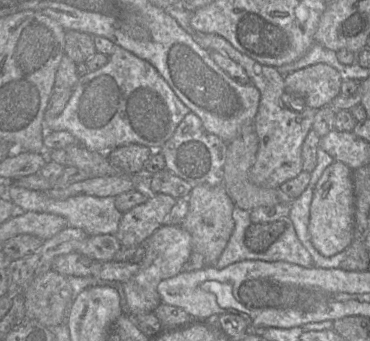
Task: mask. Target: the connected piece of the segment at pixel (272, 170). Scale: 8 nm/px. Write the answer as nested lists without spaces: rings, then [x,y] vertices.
[[[204,34],[198,37],[198,44],[209,52],[219,52],[241,65],[250,82],[260,92],[260,102],[254,118],[255,132],[258,137],[258,151],[249,178],[263,188],[279,188],[284,182],[295,178],[303,171],[302,145],[312,129],[317,110],[305,108],[301,112],[287,108],[282,102],[285,91],[284,76],[272,66],[262,65],[234,48],[231,43],[218,34]]]

